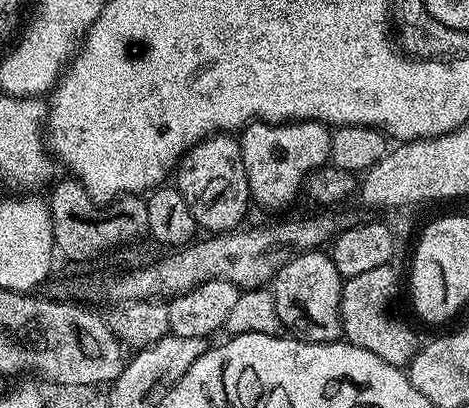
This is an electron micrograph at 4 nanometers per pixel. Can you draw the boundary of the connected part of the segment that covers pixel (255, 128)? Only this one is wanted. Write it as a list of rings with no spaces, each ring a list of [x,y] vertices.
[[[254,120],[244,125],[239,133],[240,149],[242,150],[242,166],[246,166],[248,179],[248,194],[253,205],[261,204],[268,208],[273,204],[276,208],[284,208],[288,200],[301,195],[304,179],[314,170],[331,161],[330,142],[332,132],[329,125],[321,124],[319,120],[298,120],[295,122],[265,122]]]

